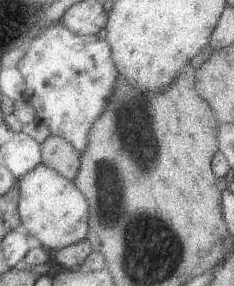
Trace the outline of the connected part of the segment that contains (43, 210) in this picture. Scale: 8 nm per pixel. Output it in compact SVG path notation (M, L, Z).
M40 164L19 178L21 198L19 210L23 228L46 249L55 252L88 240L91 205L83 190L48 165Z

